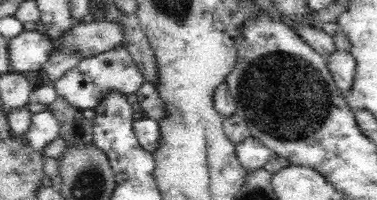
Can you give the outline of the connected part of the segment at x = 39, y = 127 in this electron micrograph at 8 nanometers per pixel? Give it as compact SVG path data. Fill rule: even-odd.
M49 109L32 114L29 130L23 135L29 147L43 154L45 147L59 136L60 124L57 117Z

